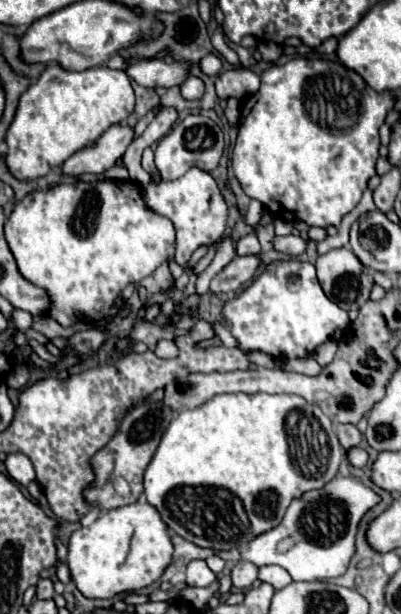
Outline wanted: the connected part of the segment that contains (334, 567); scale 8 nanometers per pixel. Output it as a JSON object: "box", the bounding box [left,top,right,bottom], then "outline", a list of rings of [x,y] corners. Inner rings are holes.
{"box":[240,472,382,582],"outline":[[[338,472],[334,480],[330,480],[322,490],[308,490],[300,498],[294,498],[286,510],[284,520],[276,528],[258,534],[246,546],[240,548],[240,560],[248,560],[256,566],[282,566],[296,582],[338,578],[346,572],[348,562],[356,552],[356,534],[360,520],[380,500],[382,498],[372,488],[362,484],[358,478]],[[292,532],[300,532],[304,540],[298,542],[286,554],[278,554],[278,542],[290,536]]]}

